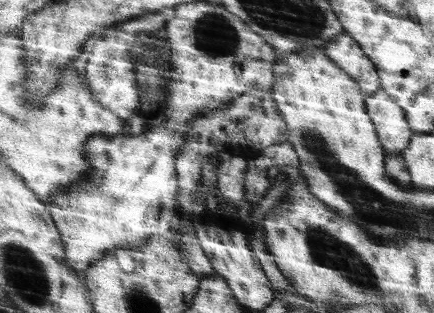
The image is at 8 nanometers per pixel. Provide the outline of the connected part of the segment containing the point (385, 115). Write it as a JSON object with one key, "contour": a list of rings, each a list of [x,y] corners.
{"contour":[[[383,89],[368,96],[367,103],[387,153],[390,156],[402,155],[417,134],[407,119],[405,108]]]}

